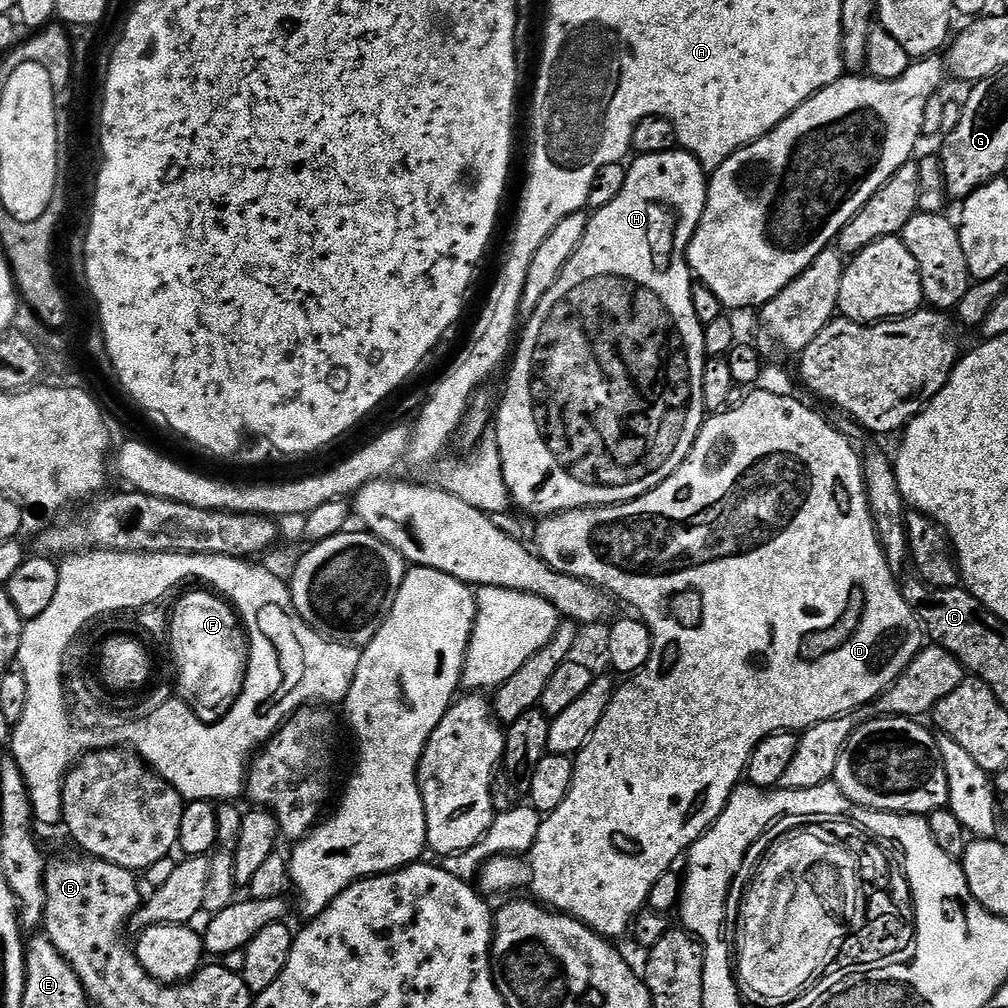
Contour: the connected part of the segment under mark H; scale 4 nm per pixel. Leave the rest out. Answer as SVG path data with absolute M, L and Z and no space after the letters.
M683 150L636 156L633 161L628 169L626 186L622 186L622 194L618 194L618 198L614 198L610 206L597 208L591 213L582 246L578 246L574 258L566 262L558 282L554 282L550 290L546 290L546 298L538 302L538 310L534 310L534 314L523 321L522 331L507 369L508 389L505 390L504 397L498 400L498 407L494 412L494 435L511 503L515 507L517 504L522 511L529 512L535 518L555 516L557 512L569 512L572 508L625 504L628 500L646 494L666 478L670 478L674 470L678 470L678 466L690 454L696 435L706 419L702 398L702 370L706 359L704 325L698 314L694 314L694 277L688 266L687 254L688 243L700 225L708 201L709 177L695 156Z

